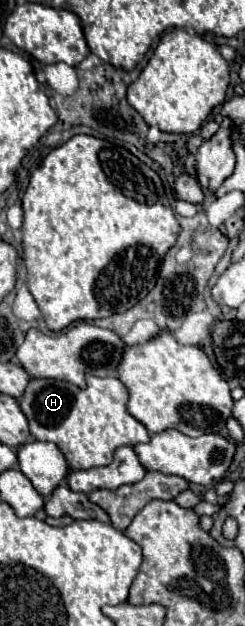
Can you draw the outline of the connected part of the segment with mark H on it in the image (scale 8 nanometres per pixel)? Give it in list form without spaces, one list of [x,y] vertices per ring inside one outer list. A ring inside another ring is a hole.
[[[87,375],[85,389],[79,389],[69,381],[31,379],[17,403],[25,413],[35,439],[55,443],[71,469],[91,469],[109,465],[117,447],[147,443],[149,439],[147,429],[127,413],[127,397],[129,393],[119,379]]]

